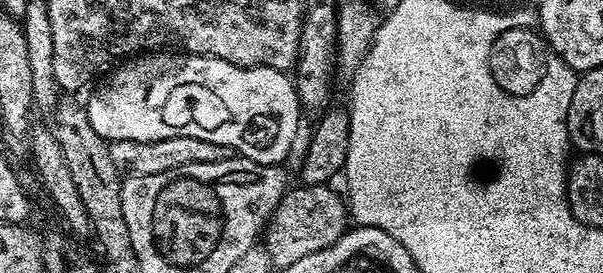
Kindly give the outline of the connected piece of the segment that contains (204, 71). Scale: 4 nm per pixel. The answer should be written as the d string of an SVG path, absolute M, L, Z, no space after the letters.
M143 53L120 62L119 67L85 103L89 125L102 139L161 141L165 137L201 137L225 145L242 158L258 163L282 164L299 131L301 104L290 74L268 67L238 67L213 55Z

